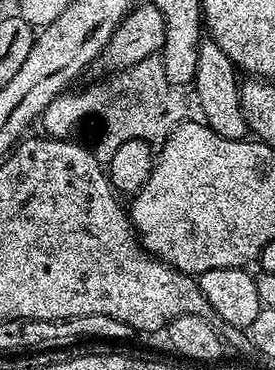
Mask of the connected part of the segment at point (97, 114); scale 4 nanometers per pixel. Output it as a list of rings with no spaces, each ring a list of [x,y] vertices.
[[[161,57],[145,58],[140,60],[140,64],[132,64],[130,68],[115,70],[105,76],[107,78],[83,90],[71,89],[57,94],[42,113],[40,126],[46,129],[43,131],[51,138],[69,139],[73,135],[70,133],[81,122],[91,118],[102,129],[98,143],[93,143],[92,149],[96,160],[106,164],[125,141],[140,140],[154,144],[164,140],[181,122],[204,122],[204,112],[198,109],[197,101],[191,100],[185,89],[173,86],[168,76],[164,76]]]

